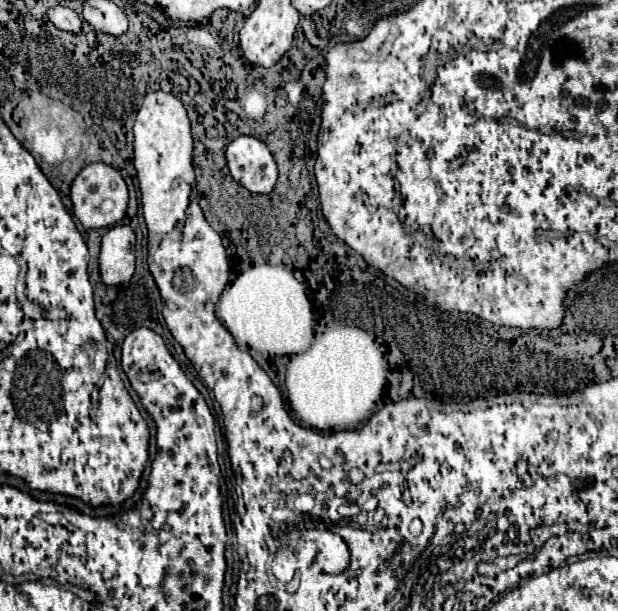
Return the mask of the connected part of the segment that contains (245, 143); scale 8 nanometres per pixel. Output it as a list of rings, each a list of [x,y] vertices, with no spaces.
[[[240,135],[226,147],[230,175],[250,193],[270,193],[276,185],[278,169],[270,149],[256,137]]]

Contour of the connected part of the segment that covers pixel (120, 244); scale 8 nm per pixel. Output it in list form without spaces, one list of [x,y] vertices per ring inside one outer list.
[[[114,225],[102,237],[100,275],[106,285],[120,285],[134,275],[134,231],[130,225]]]

